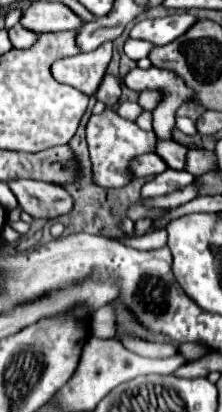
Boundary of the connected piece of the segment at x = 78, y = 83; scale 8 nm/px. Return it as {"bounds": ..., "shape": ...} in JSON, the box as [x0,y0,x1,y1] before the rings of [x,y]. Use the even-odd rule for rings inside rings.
{"bounds":[52,41,112,95],"shape":[[[106,41],[96,51],[86,53],[82,57],[58,59],[58,63],[52,65],[52,75],[60,83],[68,83],[84,91],[86,95],[92,95],[106,73],[110,57],[112,57],[112,43]]]}

